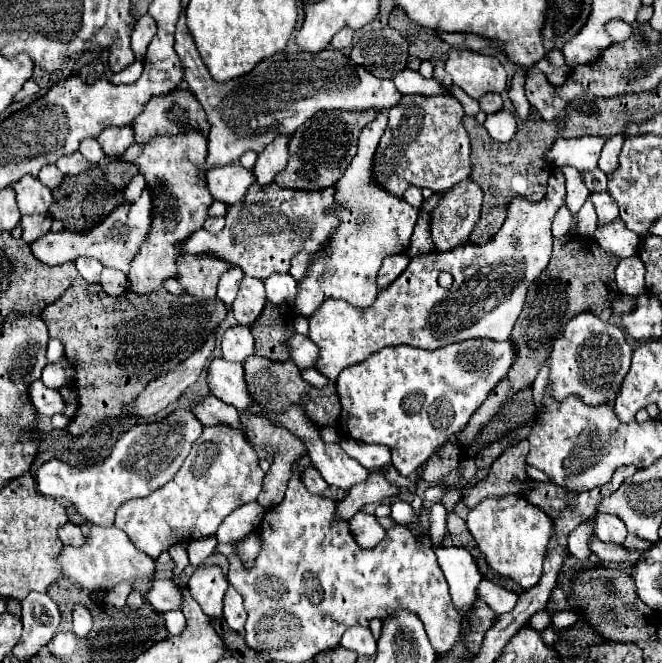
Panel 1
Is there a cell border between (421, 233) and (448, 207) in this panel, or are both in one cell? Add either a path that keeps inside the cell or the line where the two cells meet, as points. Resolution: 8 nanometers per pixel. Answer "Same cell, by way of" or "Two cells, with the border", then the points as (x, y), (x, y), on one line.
Two cells, with the border (436, 250), (436, 245), (434, 245), (431, 236), (431, 214), (443, 197), (443, 192)

